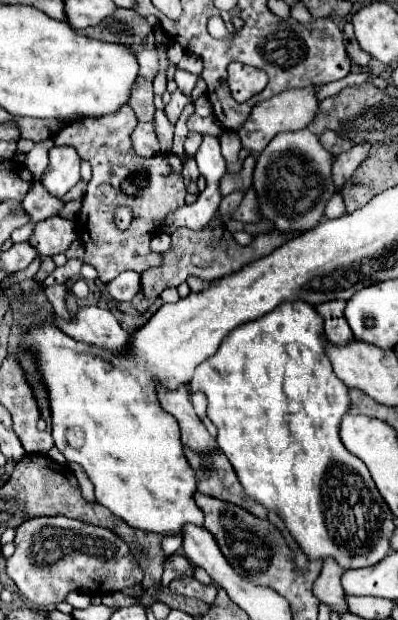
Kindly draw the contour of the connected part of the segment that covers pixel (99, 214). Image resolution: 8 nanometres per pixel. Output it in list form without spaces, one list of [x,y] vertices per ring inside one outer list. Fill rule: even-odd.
[[[124,105],[112,115],[74,121],[52,137],[54,145],[76,147],[78,155],[88,159],[92,165],[92,183],[88,183],[88,191],[82,199],[76,231],[86,247],[84,261],[98,271],[102,283],[112,281],[126,269],[142,273],[158,267],[162,255],[150,251],[150,239],[160,231],[160,223],[164,223],[172,211],[186,205],[182,161],[176,155],[156,155],[150,159],[138,157],[130,143],[130,133],[136,123],[138,119],[134,111]],[[122,205],[132,211],[132,223],[126,231],[120,231],[114,221],[114,211]]]

